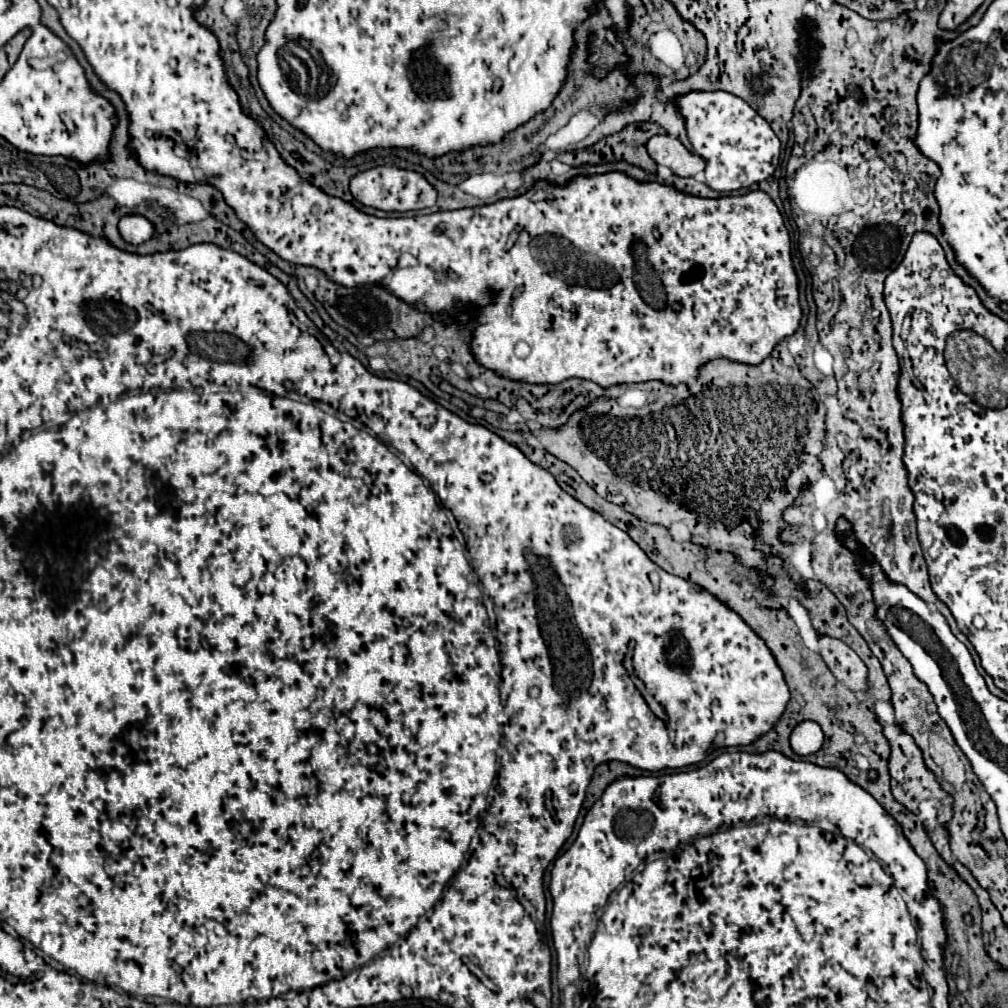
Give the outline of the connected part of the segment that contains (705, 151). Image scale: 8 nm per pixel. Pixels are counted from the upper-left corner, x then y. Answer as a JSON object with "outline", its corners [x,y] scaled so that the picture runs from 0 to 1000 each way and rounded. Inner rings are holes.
{"outline":[[[695,90],[674,96],[672,106],[682,118],[682,134],[688,150],[699,158],[701,184],[709,189],[731,189],[763,178],[775,154],[775,144],[763,122],[737,98],[721,90]]]}

